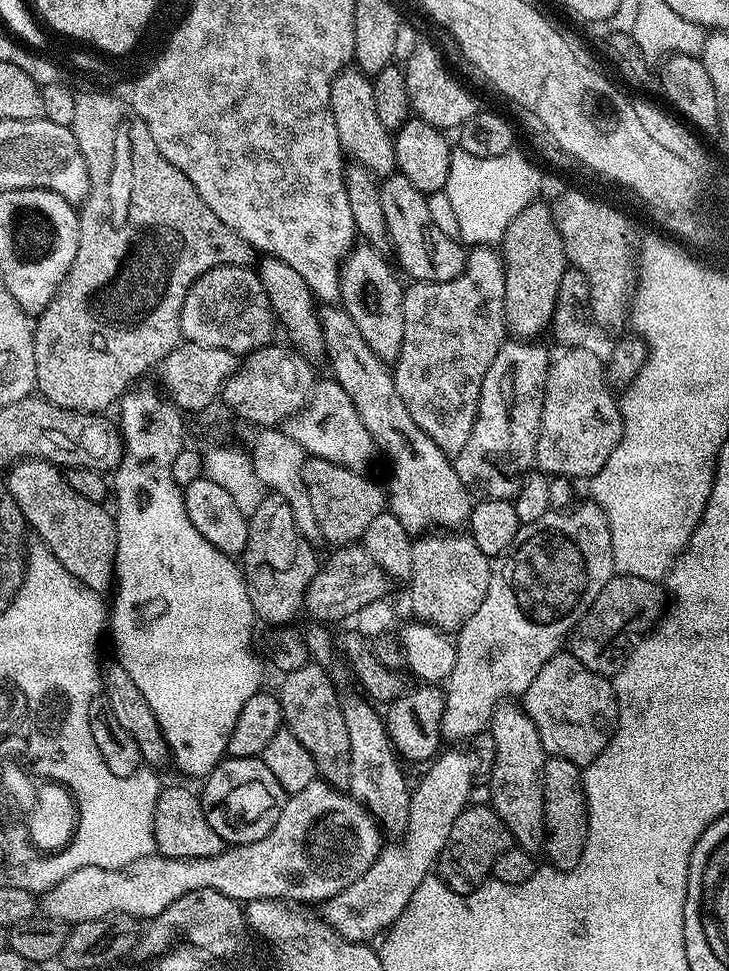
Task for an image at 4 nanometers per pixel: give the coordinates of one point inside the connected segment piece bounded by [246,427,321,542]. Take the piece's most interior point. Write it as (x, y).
(279, 462)

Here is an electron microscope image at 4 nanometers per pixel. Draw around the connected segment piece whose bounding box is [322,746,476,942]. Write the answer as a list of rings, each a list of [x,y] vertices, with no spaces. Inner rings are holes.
[[[452,746],[447,750],[441,751],[427,765],[424,777],[420,781],[415,781],[414,787],[410,792],[410,806],[408,807],[408,824],[402,833],[404,841],[401,844],[392,844],[381,847],[380,853],[376,856],[376,861],[358,878],[358,882],[350,882],[346,890],[334,894],[329,900],[323,901],[322,918],[335,932],[342,934],[342,938],[347,940],[359,940],[361,942],[372,942],[381,934],[387,933],[388,929],[395,924],[396,920],[406,910],[414,890],[418,890],[418,882],[426,878],[433,871],[434,865],[439,861],[440,852],[446,846],[446,838],[450,838],[450,826],[462,814],[462,810],[467,808],[472,796],[472,784],[476,780],[476,767],[472,764],[471,755],[467,751],[459,752],[459,747]]]

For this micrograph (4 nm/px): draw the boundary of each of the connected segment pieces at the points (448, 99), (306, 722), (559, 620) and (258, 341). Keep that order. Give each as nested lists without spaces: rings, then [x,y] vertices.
[[[417,42],[403,65],[403,70],[412,111],[419,119],[430,122],[430,126],[441,130],[459,130],[478,111],[475,98],[456,81],[443,54],[434,45]]]
[[[315,662],[302,666],[302,670],[283,673],[278,689],[284,723],[310,750],[319,779],[333,788],[347,789],[350,778],[350,738],[346,731],[346,718],[342,718],[341,693],[336,693],[336,684],[328,677],[329,669]]]
[[[595,502],[577,503],[567,510],[550,510],[538,522],[521,524],[514,542],[503,556],[495,557],[490,574],[490,590],[482,598],[482,606],[455,633],[456,661],[446,681],[442,737],[448,742],[471,741],[492,723],[492,715],[501,702],[523,697],[524,691],[538,678],[538,670],[556,652],[565,647],[579,620],[602,594],[602,586],[610,582],[612,567],[612,535],[604,511]]]
[[[223,264],[214,270],[206,270],[186,294],[186,302],[180,311],[180,335],[187,343],[214,346],[218,350],[226,350],[237,354],[257,352],[273,343],[272,331],[277,331],[278,321],[270,306],[270,298],[266,298],[266,290],[262,290],[259,271],[251,267],[239,268],[233,264]]]

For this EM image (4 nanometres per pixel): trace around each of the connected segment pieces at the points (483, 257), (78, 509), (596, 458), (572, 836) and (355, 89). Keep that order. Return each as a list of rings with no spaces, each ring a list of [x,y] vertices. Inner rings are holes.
[[[492,246],[473,247],[462,274],[450,282],[412,282],[404,289],[402,350],[394,361],[396,389],[410,410],[410,418],[449,458],[470,442],[482,378],[506,339],[505,310],[504,257]]]
[[[17,460],[7,469],[6,487],[8,493],[18,502],[18,510],[22,510],[25,525],[37,532],[39,539],[58,558],[78,582],[82,582],[90,590],[101,594],[113,591],[116,582],[116,518],[111,511],[107,512],[104,504],[90,502],[90,498],[82,498],[74,486],[70,486],[67,475],[57,465],[45,460]]]
[[[566,348],[559,354],[561,356],[558,357],[557,360],[555,357],[555,359],[551,361],[548,377],[546,378],[546,386],[544,387],[544,405],[542,406],[542,418],[540,419],[540,433],[536,439],[536,458],[534,464],[539,471],[552,478],[567,478],[572,482],[577,482],[576,480],[587,481],[594,474],[598,474],[598,470],[602,470],[602,466],[606,466],[610,454],[614,454],[614,450],[620,445],[624,423],[622,422],[622,414],[620,413],[617,397],[615,395],[612,397],[613,389],[610,387],[605,361],[600,361],[601,357],[597,355],[597,353],[586,350],[585,348]]]
[[[548,756],[544,762],[544,847],[547,863],[557,870],[578,866],[588,833],[588,807],[581,765]]]
[[[355,66],[346,67],[339,72],[332,80],[330,108],[334,114],[334,126],[338,126],[338,142],[344,148],[345,157],[368,168],[377,177],[393,175],[396,172],[396,141],[393,133],[388,132],[378,119],[374,86],[367,74]]]

